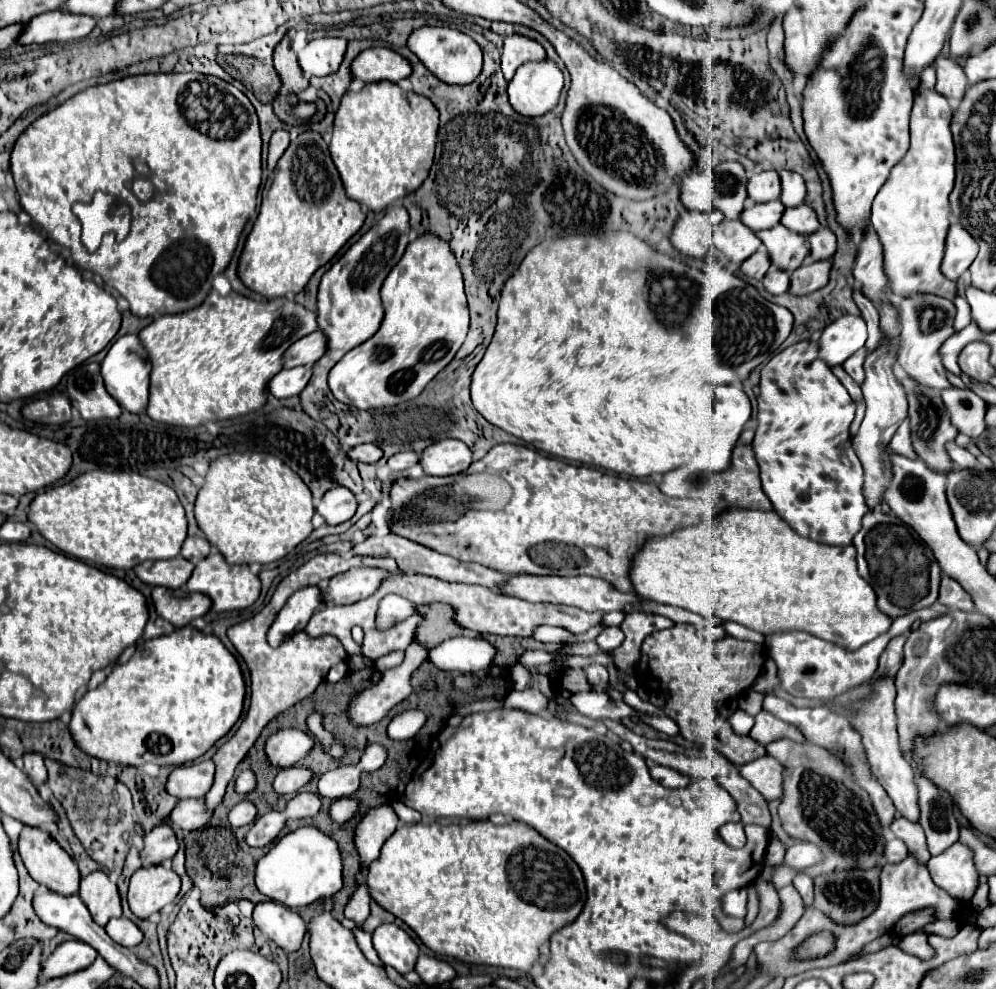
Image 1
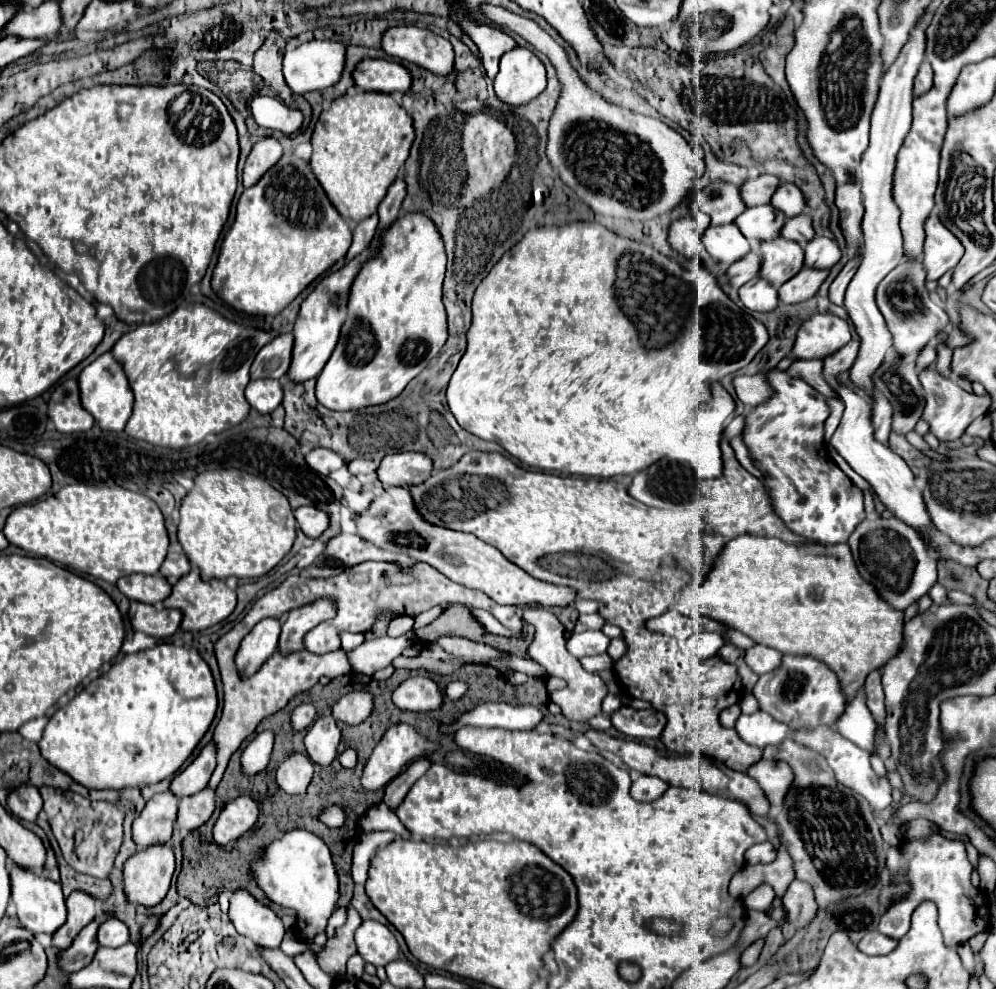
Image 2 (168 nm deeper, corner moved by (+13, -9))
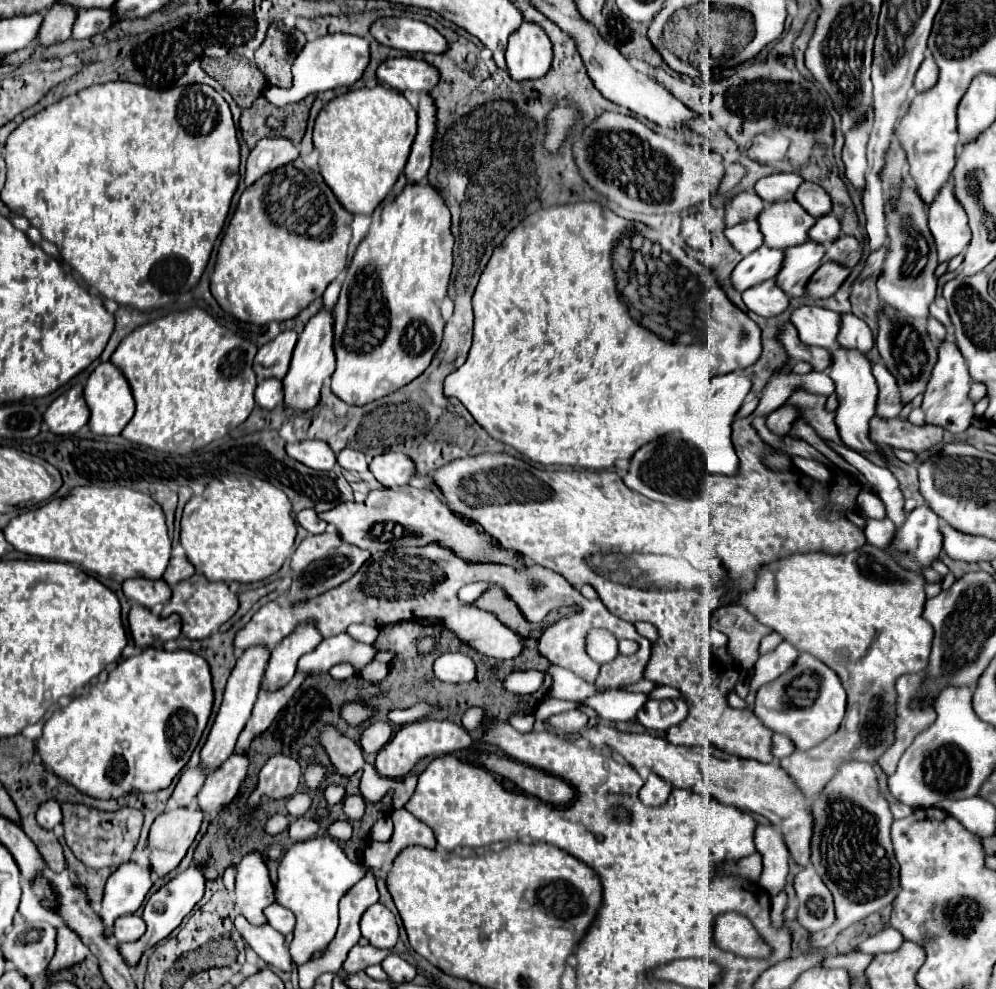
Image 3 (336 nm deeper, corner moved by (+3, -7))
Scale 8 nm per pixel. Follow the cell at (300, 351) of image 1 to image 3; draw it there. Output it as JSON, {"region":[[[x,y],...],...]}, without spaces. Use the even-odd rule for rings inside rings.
{"region":[[[286,330],[258,350],[254,358],[254,372],[258,380],[266,380],[272,376],[282,380],[286,376],[296,338],[298,334],[294,330]]]}

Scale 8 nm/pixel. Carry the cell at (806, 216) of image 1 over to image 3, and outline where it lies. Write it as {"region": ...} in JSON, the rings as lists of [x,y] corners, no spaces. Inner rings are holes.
{"region":[[[824,214],[816,220],[816,224],[808,230],[808,238],[824,244],[824,242],[834,242],[840,236],[840,222],[834,214]]]}

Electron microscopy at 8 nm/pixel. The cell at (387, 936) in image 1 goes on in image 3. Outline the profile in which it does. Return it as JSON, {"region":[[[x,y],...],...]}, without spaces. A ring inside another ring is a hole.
{"region":[[[374,904],[364,912],[364,916],[360,920],[360,930],[362,930],[362,936],[374,948],[380,948],[380,950],[390,950],[398,942],[396,918],[382,904]]]}

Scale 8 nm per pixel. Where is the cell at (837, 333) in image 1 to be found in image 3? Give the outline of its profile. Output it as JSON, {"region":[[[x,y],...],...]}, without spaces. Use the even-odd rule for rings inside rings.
{"region":[[[800,306],[792,312],[792,324],[798,336],[808,346],[832,350],[840,332],[840,314],[820,306]]]}

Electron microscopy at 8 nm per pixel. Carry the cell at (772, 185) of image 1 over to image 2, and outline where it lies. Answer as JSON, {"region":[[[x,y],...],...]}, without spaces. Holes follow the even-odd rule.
{"region":[[[764,174],[754,180],[746,180],[744,186],[740,188],[740,194],[746,202],[746,206],[758,206],[758,204],[768,204],[772,194],[776,192],[780,180],[776,176]]]}

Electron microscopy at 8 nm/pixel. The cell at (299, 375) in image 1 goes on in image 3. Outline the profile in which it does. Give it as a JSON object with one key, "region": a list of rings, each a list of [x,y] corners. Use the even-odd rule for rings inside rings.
{"region":[[[262,380],[254,394],[258,406],[266,410],[274,410],[284,402],[284,386],[280,380]]]}

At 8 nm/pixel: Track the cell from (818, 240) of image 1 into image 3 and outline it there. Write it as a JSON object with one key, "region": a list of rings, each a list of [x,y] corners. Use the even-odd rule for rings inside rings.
{"region":[[[840,236],[836,242],[830,242],[826,246],[824,260],[836,260],[838,264],[844,264],[846,268],[854,268],[862,256],[862,248],[856,238],[852,236]]]}

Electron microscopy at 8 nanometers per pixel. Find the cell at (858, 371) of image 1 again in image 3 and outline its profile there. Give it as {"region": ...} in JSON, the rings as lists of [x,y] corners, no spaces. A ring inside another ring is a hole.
{"region":[[[842,314],[842,328],[840,328],[836,342],[842,348],[852,348],[864,354],[874,346],[870,328],[866,326],[866,322],[856,318],[854,314]]]}

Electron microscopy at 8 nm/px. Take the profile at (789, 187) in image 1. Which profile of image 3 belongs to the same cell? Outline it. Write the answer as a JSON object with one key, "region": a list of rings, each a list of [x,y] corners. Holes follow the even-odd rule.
{"region":[[[804,182],[800,186],[800,190],[796,190],[796,202],[810,214],[810,216],[824,216],[830,212],[832,208],[832,202],[830,202],[830,196],[824,192],[822,186],[814,184],[814,182]]]}

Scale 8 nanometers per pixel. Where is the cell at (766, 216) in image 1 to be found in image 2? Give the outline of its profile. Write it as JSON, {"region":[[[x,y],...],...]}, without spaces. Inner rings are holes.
{"region":[[[772,204],[766,206],[754,206],[746,208],[738,218],[736,226],[740,232],[752,242],[766,242],[766,240],[776,240],[780,238],[780,230],[786,222],[786,214]]]}

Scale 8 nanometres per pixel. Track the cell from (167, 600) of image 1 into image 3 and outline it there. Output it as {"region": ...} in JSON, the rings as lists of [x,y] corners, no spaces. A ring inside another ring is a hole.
{"region":[[[140,604],[132,606],[128,614],[128,624],[136,646],[150,646],[154,642],[176,640],[182,632],[182,620],[178,614],[162,618],[152,614],[152,610],[140,608]]]}

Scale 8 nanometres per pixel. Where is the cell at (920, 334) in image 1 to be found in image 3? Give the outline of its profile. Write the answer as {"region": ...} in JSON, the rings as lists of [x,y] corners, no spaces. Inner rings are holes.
{"region":[[[904,174],[904,188],[900,202],[894,212],[886,214],[886,232],[888,232],[888,256],[878,276],[878,294],[880,300],[888,306],[906,312],[914,320],[928,320],[930,304],[936,298],[936,278],[934,270],[938,266],[934,238],[928,230],[928,214],[924,202],[914,190],[914,182]]]}

